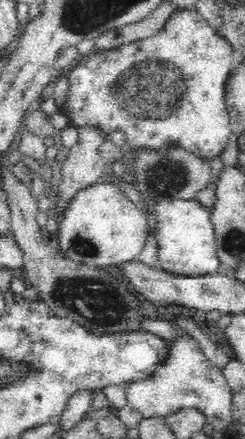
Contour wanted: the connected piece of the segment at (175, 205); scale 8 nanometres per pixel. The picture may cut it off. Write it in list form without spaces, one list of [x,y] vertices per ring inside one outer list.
[[[182,198],[158,202],[155,208],[156,228],[158,229],[157,240],[159,243],[158,267],[178,275],[189,276],[201,276],[217,272],[220,260],[216,251],[216,231],[213,219],[211,219],[212,209],[197,199],[185,200]]]

